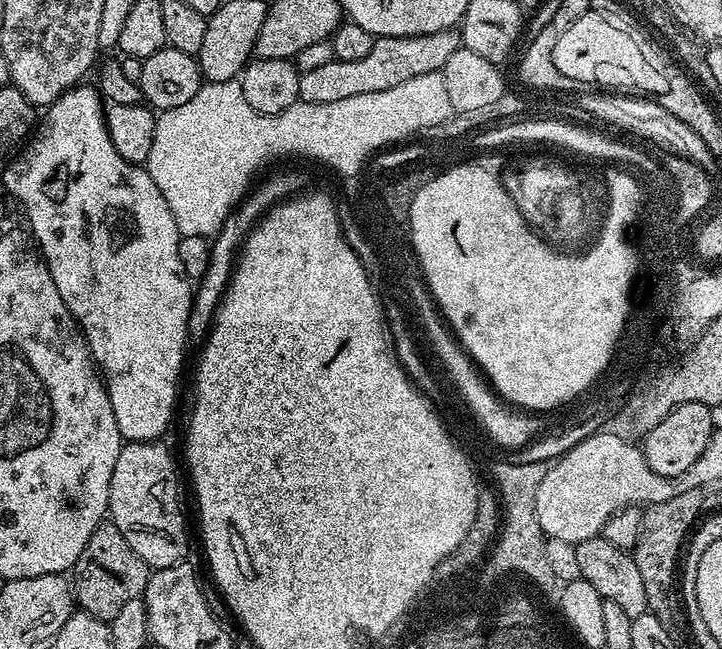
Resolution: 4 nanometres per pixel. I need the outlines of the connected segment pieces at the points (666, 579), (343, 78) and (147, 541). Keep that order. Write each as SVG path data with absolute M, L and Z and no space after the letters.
M699 488L686 490L686 494L677 494L675 498L669 498L667 502L649 504L644 508L642 518L642 534L638 534L638 542L634 549L634 559L638 566L638 574L642 574L642 586L646 586L646 598L648 599L648 611L652 612L658 622L671 625L672 621L672 596L674 600L674 585L678 580L678 565L682 560L682 549L693 531L694 525L701 519L704 508L705 493Z
M449 30L425 36L378 36L373 39L370 54L357 60L332 59L326 66L300 73L298 90L306 102L339 102L341 98L354 98L354 94L378 94L390 86L402 86L418 74L430 74L444 69L454 50L461 48L460 37Z
M133 440L121 447L110 478L108 516L149 569L169 568L187 557L188 528L180 509L180 480L176 477L176 460L164 442Z

